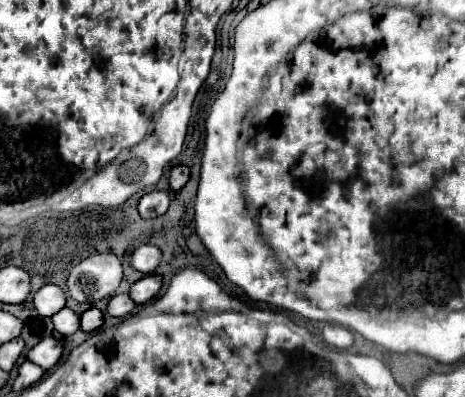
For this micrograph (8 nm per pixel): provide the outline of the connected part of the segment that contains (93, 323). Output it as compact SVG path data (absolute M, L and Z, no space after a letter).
M96 307L84 311L84 315L80 317L80 327L82 327L82 331L88 331L88 333L100 329L102 323L104 323L104 313Z

